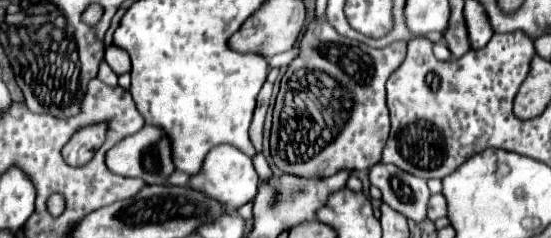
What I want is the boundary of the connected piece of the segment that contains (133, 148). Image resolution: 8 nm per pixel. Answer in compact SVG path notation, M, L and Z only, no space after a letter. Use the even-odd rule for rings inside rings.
M143 126L137 134L127 136L107 152L107 168L119 176L141 178L147 184L165 184L175 172L175 166L171 164L171 140L163 136L161 128Z

